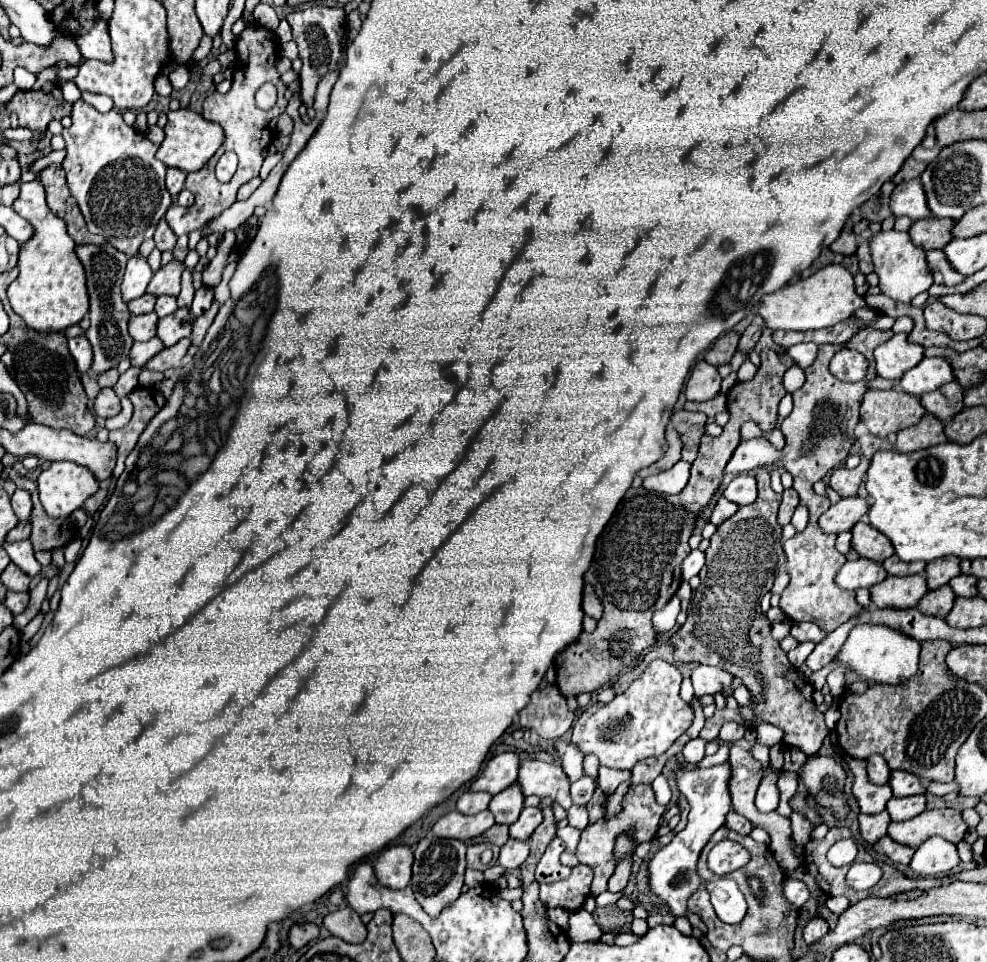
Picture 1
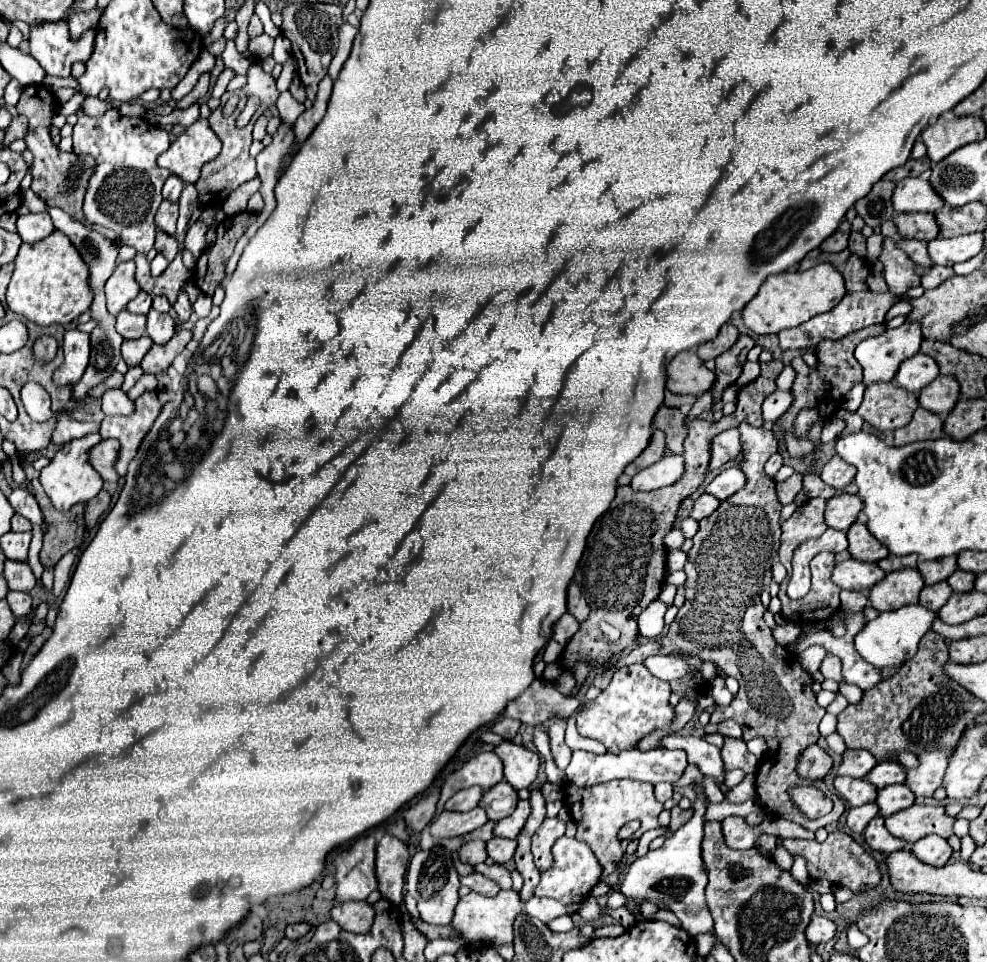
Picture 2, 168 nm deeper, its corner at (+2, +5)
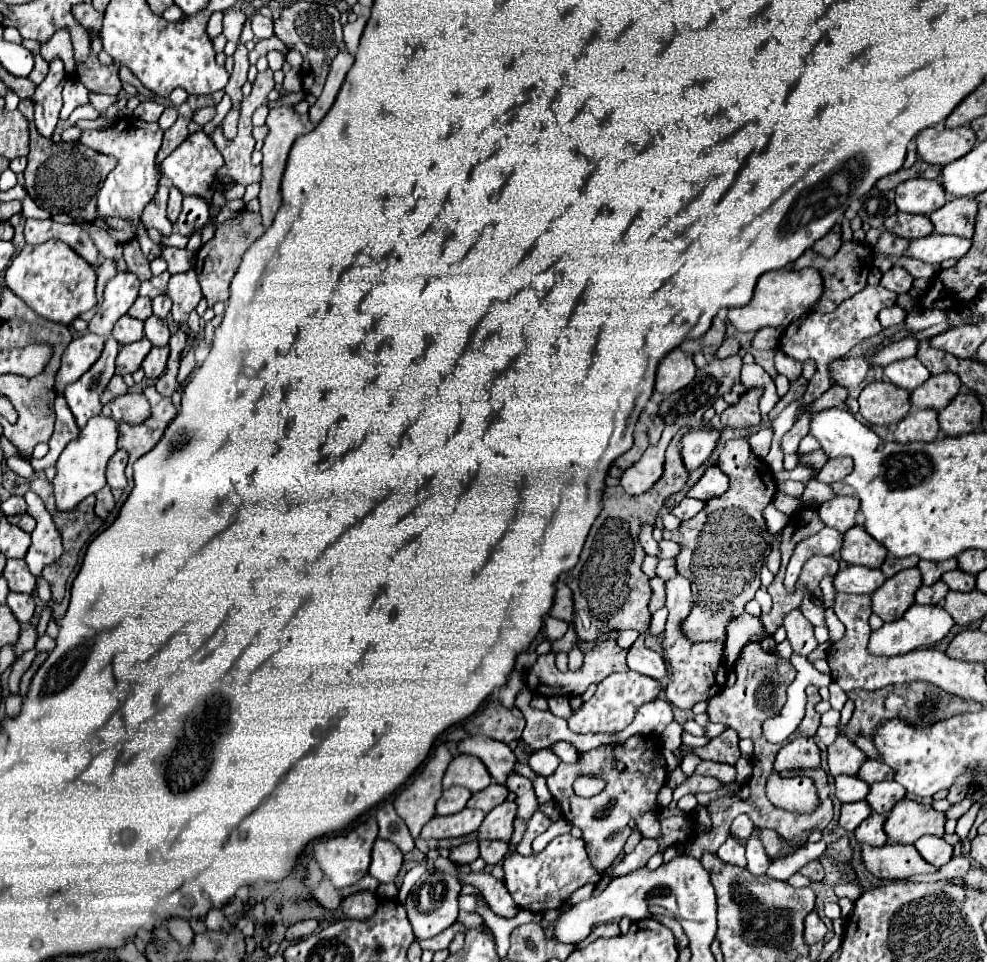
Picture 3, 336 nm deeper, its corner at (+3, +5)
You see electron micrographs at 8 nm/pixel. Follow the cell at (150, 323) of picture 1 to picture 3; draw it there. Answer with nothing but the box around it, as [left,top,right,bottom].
[112,315,144,345]

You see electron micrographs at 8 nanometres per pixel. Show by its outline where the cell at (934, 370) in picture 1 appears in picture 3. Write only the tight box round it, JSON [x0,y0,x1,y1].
[884,357,930,391]

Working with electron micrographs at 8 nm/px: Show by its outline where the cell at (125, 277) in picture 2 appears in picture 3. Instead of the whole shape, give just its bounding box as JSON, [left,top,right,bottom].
[88,273,140,337]

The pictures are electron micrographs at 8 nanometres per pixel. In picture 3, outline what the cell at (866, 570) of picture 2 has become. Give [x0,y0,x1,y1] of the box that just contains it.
[834,565,886,595]

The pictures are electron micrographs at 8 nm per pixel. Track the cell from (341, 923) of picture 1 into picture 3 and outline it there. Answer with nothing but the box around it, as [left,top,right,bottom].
[340,891,378,921]

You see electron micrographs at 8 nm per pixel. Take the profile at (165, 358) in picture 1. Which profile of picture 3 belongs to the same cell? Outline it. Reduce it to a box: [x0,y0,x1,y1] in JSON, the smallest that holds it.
[142,347,168,379]

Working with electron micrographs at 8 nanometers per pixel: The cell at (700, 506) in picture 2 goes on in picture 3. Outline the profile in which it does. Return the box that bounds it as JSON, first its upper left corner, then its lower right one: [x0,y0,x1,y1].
[672,497,704,519]

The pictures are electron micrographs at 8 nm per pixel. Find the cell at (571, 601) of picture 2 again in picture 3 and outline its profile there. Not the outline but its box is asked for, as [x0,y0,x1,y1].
[550,583,574,623]

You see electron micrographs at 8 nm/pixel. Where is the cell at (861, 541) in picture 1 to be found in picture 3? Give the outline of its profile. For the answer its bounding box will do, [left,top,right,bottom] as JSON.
[840,525,886,567]

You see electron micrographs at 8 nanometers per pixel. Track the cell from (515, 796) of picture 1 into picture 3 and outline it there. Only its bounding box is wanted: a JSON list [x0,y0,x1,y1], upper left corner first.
[468,783,508,813]

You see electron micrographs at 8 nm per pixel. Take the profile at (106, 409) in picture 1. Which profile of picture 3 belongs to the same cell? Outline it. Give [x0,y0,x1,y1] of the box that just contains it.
[102,393,150,425]

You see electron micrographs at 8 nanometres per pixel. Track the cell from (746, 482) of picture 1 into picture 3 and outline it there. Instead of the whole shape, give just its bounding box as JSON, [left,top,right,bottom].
[688,467,730,501]

